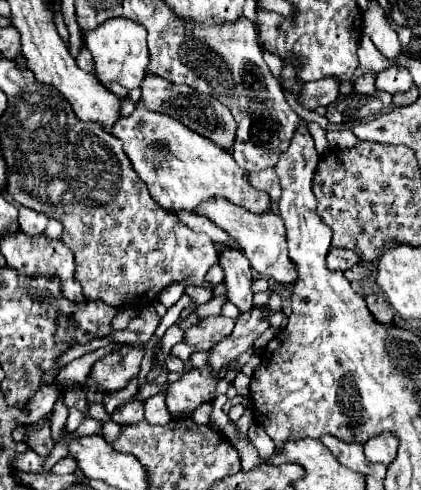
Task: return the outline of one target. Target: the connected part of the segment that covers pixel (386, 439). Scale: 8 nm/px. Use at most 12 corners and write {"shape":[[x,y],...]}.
{"shape":[[387,432],[365,442],[369,462],[391,464],[397,438]]}

